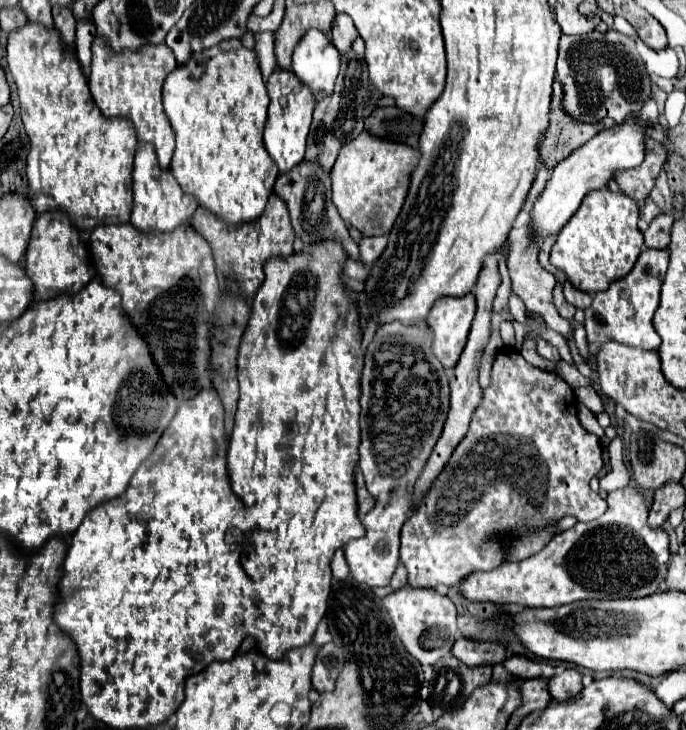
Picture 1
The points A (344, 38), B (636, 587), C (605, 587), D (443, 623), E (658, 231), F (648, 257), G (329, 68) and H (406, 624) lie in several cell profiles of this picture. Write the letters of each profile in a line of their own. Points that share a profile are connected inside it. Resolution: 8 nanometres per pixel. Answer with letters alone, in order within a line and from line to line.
A
B C
D H
E
F
G

